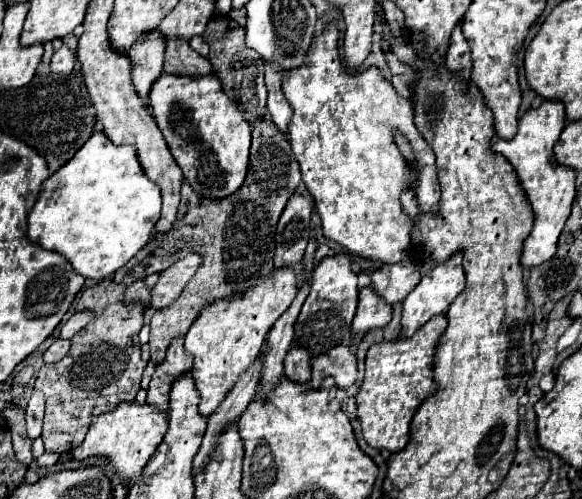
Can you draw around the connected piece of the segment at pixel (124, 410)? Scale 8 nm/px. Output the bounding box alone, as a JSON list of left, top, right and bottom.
[71,401,169,483]

